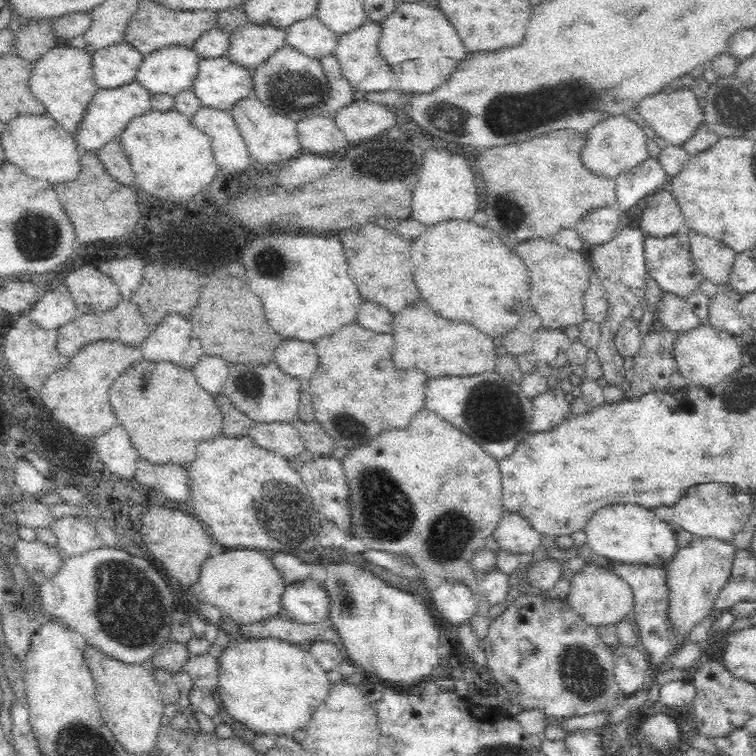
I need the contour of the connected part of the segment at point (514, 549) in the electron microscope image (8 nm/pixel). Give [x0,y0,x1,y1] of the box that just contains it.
[493,511,544,555]

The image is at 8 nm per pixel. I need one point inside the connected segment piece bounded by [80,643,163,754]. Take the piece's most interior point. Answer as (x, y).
(128, 696)

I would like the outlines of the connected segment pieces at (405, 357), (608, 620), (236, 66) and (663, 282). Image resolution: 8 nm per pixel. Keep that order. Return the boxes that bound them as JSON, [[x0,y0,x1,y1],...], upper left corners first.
[[394,302,499,376],[567,561,633,627],[193,54,255,111],[645,232,704,299]]

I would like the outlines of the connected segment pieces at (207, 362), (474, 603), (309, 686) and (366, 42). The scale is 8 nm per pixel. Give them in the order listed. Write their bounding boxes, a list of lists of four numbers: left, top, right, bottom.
[[192,356,228,394],[430,577,481,627],[217,636,332,736],[335,21,396,92]]

